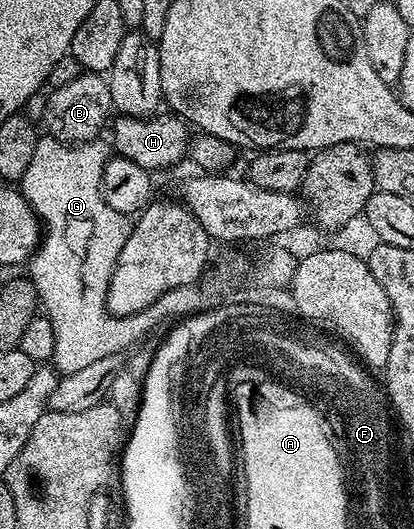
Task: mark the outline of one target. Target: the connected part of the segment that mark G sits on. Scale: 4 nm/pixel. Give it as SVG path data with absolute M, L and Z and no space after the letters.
M41 136L37 139L37 147L35 148L35 156L31 156L31 164L27 164L27 175L35 176L37 174L37 194L41 198L45 198L45 214L43 210L43 254L45 250L45 282L49 286L53 286L53 311L51 317L53 319L53 327L55 328L55 352L53 353L51 362L55 367L58 375L70 374L71 372L79 372L79 368L87 368L87 364L94 363L95 360L103 360L105 356L112 354L125 354L132 351L138 345L136 343L140 338L145 338L164 318L171 314L177 314L179 307L171 304L167 300L162 300L151 304L145 310L140 310L137 314L132 314L126 318L115 318L109 313L107 304L107 288L109 281L113 275L115 264L119 260L119 254L123 252L123 244L127 244L127 236L131 229L131 222L128 217L119 212L115 212L115 208L111 208L111 204L107 204L101 195L101 177L103 176L103 168L107 161L107 153L100 146L100 141L82 142L80 144L70 144L61 142L59 139L52 136Z

